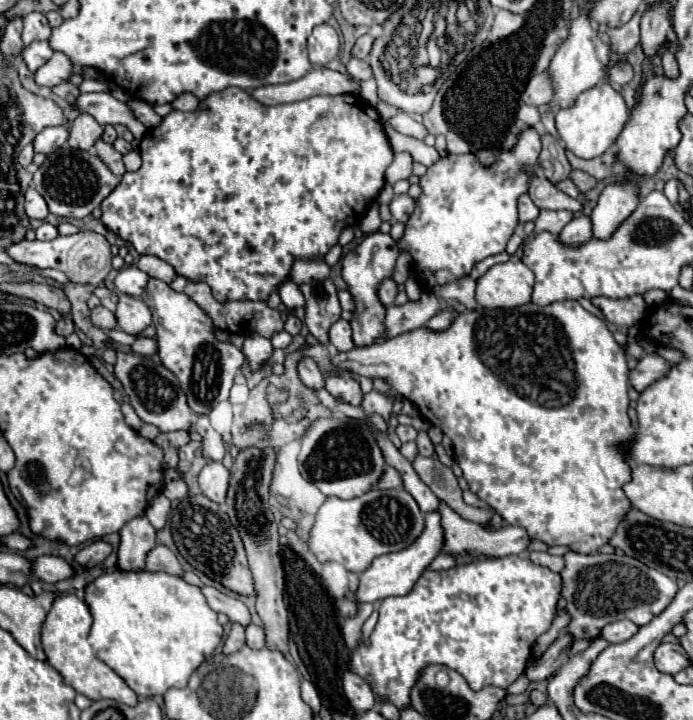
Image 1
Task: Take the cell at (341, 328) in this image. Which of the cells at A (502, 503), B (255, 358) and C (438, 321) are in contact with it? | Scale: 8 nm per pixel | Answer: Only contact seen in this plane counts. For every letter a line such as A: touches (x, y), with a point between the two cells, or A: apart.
A: touches (344, 351)
B: apart
C: apart

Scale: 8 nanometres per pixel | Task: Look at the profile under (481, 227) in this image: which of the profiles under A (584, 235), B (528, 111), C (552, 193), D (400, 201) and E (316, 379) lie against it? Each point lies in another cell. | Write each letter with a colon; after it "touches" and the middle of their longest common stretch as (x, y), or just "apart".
A: apart
B: touches (530, 126)
C: touches (528, 183)
D: touches (412, 211)
E: apart

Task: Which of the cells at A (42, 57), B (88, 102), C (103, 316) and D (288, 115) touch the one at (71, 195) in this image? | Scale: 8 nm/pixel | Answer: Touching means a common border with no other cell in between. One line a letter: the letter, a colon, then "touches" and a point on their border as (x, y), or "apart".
A: apart
B: apart
C: apart
D: touches (111, 191)

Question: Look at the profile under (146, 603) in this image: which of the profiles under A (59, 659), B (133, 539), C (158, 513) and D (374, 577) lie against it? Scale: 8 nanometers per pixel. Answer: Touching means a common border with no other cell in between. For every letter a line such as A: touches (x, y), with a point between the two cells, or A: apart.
A: touches (101, 659)
B: touches (129, 570)
C: apart
D: apart

